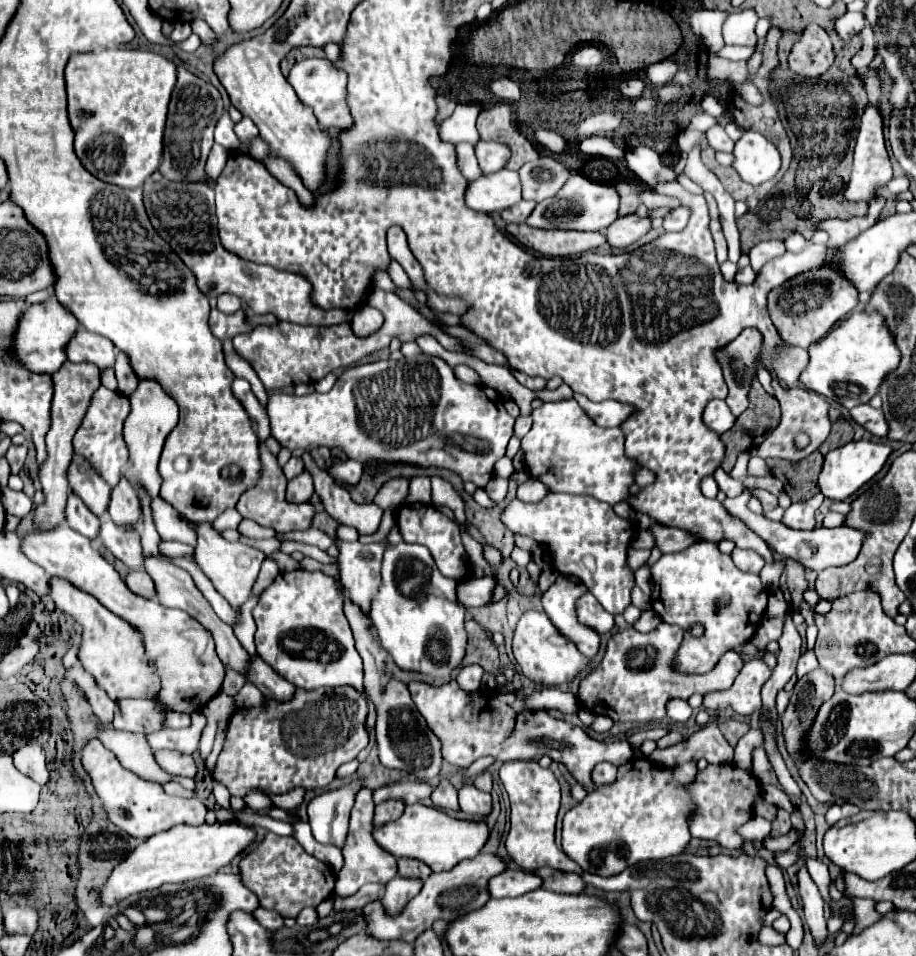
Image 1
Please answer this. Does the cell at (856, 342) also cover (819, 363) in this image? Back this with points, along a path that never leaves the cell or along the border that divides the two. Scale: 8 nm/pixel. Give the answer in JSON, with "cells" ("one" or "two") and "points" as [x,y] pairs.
{"cells":"one","points":[[839,360]]}

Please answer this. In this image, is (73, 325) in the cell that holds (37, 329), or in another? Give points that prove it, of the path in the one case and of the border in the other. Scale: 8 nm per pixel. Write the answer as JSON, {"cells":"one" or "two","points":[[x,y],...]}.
{"cells":"one","points":[[56,334]]}

